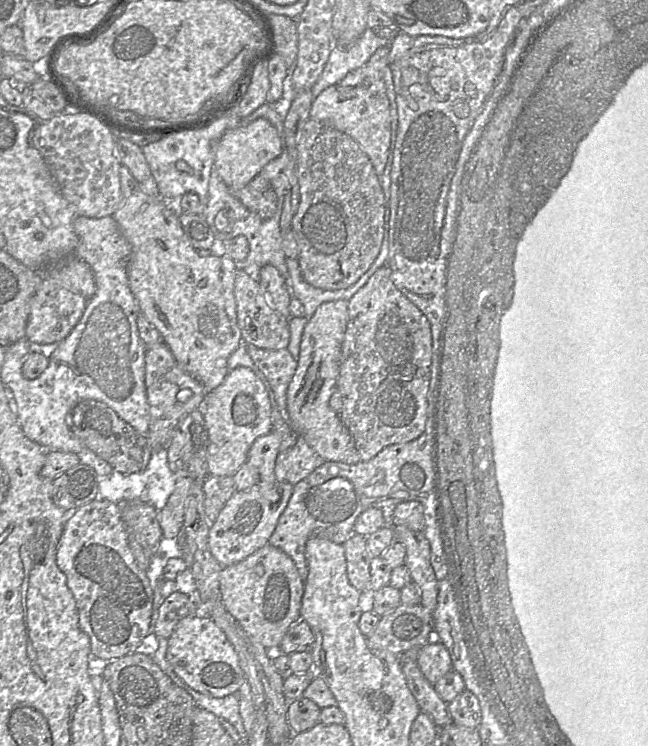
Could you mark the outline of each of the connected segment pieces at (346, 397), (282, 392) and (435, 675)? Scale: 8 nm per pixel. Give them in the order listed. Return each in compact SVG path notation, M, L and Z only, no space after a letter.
M384 265L348 302L348 322L337 381L337 392L342 401L339 418L351 435L361 462L370 461L388 446L408 443L421 435L430 396L436 389L431 363L430 324L424 314L395 287L391 270Z
M246 344L246 347L254 364L268 380L280 414L290 426L286 398L288 386L297 369L297 361L287 349L265 350L252 344Z
M437 639L430 640L417 650L417 664L424 677L433 685L452 670L450 654Z

